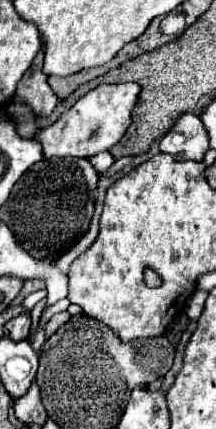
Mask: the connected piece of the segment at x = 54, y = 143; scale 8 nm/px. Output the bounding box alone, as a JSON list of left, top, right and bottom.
[37,84,139,158]

